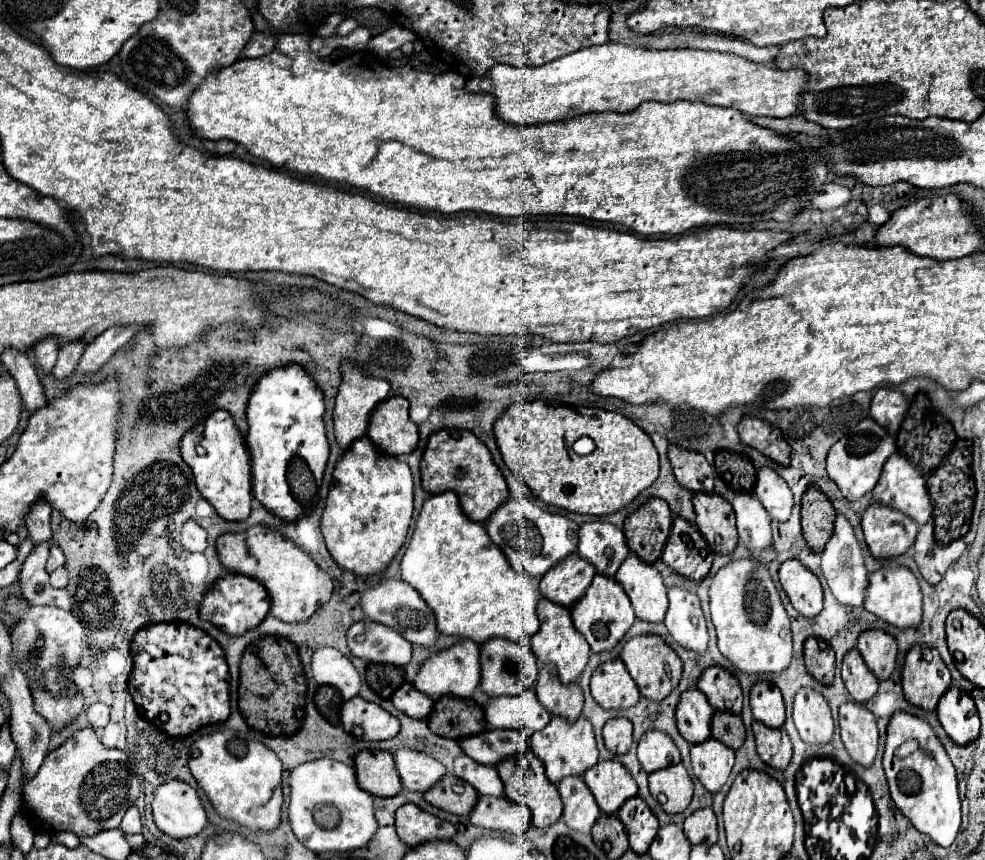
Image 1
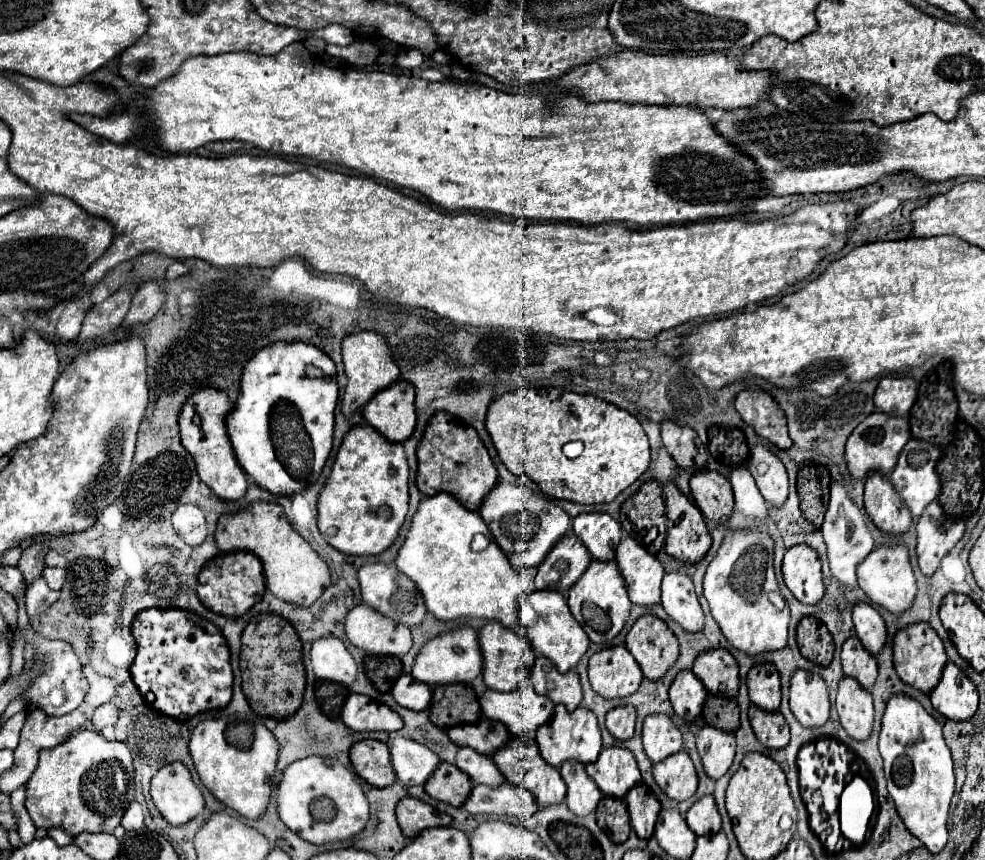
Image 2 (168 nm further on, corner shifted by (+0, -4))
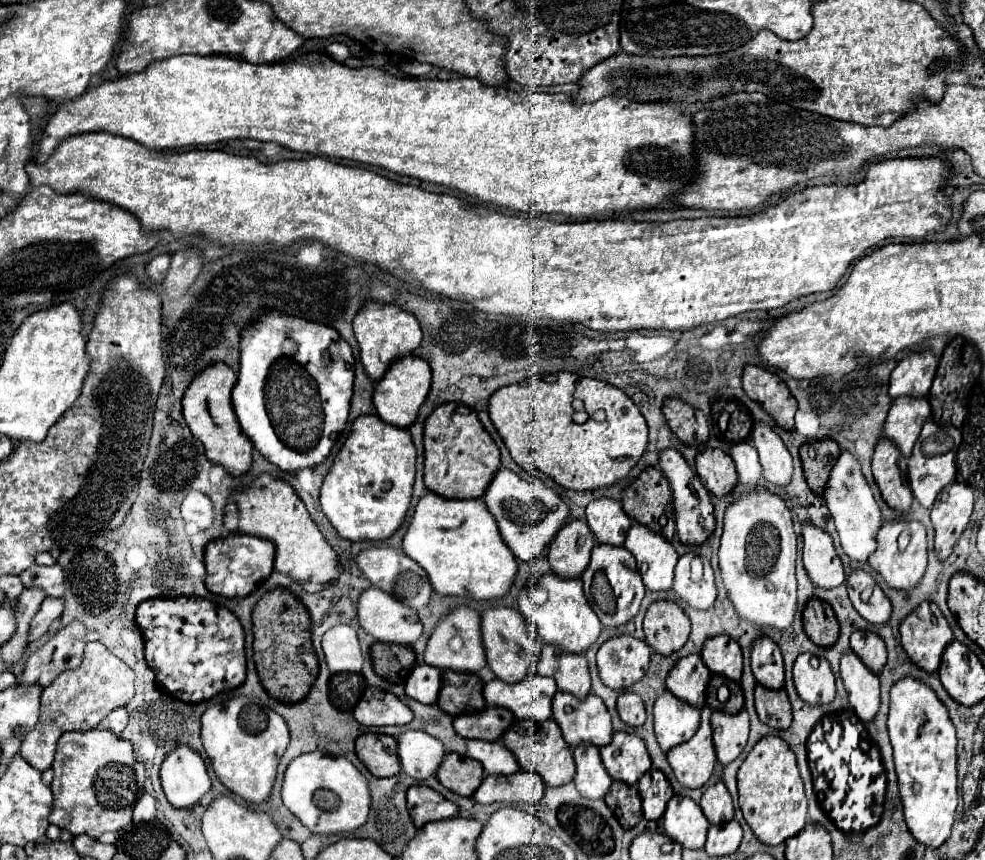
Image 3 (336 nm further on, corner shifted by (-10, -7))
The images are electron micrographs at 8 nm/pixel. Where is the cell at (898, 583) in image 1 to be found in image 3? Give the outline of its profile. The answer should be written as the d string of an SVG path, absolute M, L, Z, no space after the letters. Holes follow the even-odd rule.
M905 521L883 523L879 533L877 533L877 551L869 557L871 569L877 571L891 589L897 589L897 591L915 589L919 585L921 577L925 575L925 567L927 567L927 541L925 541L925 537L927 537L925 527L921 523L915 523L915 521L911 521L911 523L905 523ZM905 527L911 529L911 541L909 541L909 547L905 551L899 551L897 537Z

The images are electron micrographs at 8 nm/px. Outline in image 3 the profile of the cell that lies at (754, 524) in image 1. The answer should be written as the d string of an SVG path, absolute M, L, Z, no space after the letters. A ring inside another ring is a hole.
M743 441L743 443L733 445L731 457L737 465L739 481L743 485L749 485L751 489L757 489L759 481L761 481L761 465L759 465L759 457L757 457L751 441Z

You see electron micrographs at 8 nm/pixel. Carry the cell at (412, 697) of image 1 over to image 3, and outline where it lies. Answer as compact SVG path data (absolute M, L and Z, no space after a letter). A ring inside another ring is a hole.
M423 663L411 671L411 675L405 683L405 693L407 693L407 697L411 697L419 703L431 705L439 697L439 685L441 685L441 671Z

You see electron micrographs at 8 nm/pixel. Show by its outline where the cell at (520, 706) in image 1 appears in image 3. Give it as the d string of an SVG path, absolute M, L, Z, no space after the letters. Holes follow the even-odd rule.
M539 673L513 685L501 679L493 679L483 689L487 705L503 705L505 709L511 709L517 719L531 721L547 721L551 717L551 703L555 693L555 681Z

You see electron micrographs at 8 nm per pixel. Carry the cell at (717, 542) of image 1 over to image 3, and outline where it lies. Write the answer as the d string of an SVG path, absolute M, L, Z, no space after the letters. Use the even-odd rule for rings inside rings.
M707 447L697 455L697 473L705 485L705 489L721 499L727 497L737 485L737 471L733 459L721 449Z

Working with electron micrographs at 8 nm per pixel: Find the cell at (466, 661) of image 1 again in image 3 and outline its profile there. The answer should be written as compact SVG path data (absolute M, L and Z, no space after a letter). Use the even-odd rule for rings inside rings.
M461 605L453 609L433 631L427 649L425 649L425 663L431 667L437 667L439 671L457 671L457 673L479 673L487 661L485 661L485 649L481 641L481 617L477 611ZM459 637L461 639L461 649L453 651L451 649L451 639Z

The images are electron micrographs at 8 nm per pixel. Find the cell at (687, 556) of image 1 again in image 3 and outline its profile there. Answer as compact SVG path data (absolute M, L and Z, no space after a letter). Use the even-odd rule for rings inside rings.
M665 449L659 453L659 469L669 479L669 485L673 489L673 505L675 505L675 523L677 523L677 537L683 545L701 545L709 539L709 535L715 531L715 515L711 505L711 495L703 487L701 479L691 471L691 467L683 461L683 457L675 449Z

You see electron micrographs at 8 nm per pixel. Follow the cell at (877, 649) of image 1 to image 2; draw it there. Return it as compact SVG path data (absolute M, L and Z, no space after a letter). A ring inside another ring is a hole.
M857 602L853 606L853 624L857 628L857 636L861 638L863 646L871 650L871 654L877 654L881 650L881 644L885 644L887 630L881 614L865 602Z

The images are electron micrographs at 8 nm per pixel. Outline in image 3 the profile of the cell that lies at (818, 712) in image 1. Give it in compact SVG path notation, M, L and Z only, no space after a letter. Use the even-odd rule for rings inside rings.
M811 653L799 655L793 665L793 681L795 681L799 697L807 701L807 705L829 705L835 699L835 677L825 659L817 659Z

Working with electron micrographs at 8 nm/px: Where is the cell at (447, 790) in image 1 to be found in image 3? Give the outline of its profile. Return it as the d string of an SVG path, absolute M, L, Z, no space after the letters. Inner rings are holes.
M447 753L441 767L437 769L437 779L449 791L471 797L483 781L483 767L469 757Z

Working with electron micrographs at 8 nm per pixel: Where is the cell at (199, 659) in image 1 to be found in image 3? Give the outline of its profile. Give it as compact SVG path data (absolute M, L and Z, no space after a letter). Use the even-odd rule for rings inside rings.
M197 597L149 599L139 605L135 619L145 639L145 659L155 671L157 683L175 699L183 699L185 703L201 703L217 693L237 689L245 681L245 635L239 619L231 611L217 609L211 601Z

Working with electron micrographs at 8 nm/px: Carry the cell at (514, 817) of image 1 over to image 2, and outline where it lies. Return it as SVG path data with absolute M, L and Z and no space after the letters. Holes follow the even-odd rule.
M505 780L495 790L485 784L475 784L463 808L471 814L507 814L517 818L531 818L539 806L529 790Z

